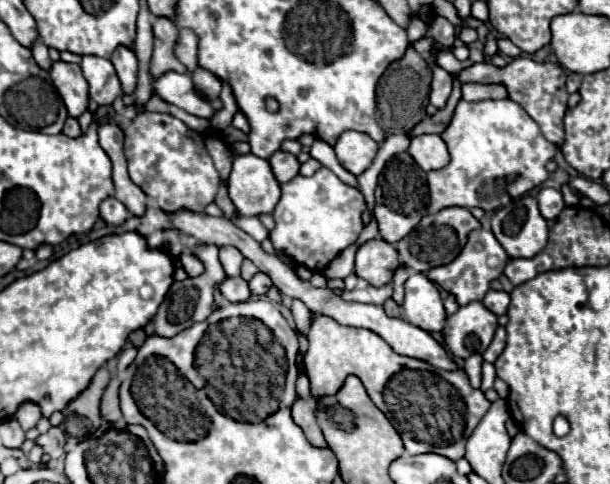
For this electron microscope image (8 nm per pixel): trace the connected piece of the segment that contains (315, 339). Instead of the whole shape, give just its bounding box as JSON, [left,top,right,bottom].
[305,314,491,460]

